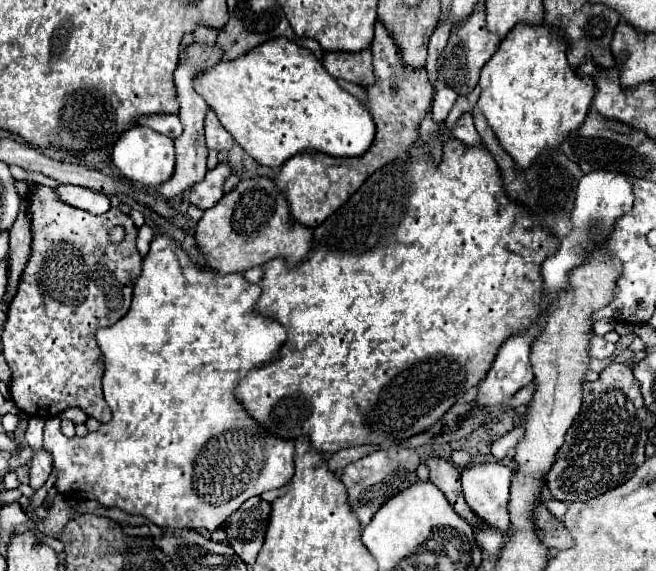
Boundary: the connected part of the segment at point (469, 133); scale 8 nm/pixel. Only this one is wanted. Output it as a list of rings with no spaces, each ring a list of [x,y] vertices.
[[[465,114],[459,118],[459,122],[455,124],[453,128],[453,136],[461,142],[461,144],[467,144],[467,146],[481,146],[481,138],[473,126],[473,116],[471,114]]]

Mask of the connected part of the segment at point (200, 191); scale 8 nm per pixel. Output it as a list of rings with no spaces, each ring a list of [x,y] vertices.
[[[219,164],[213,170],[207,170],[205,178],[191,188],[189,204],[201,210],[215,206],[223,198],[223,182],[229,174],[231,174],[229,166],[223,166],[223,164]]]

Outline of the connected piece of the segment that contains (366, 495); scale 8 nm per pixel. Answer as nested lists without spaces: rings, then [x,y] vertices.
[[[391,446],[387,450],[371,452],[371,454],[355,460],[355,462],[351,462],[343,468],[341,482],[347,488],[349,506],[353,508],[353,512],[355,512],[357,520],[361,522],[361,526],[367,526],[371,522],[371,518],[375,516],[375,512],[389,498],[393,498],[395,494],[403,492],[405,488],[413,486],[419,480],[417,474],[415,474],[419,464],[421,464],[421,458],[415,450],[409,450],[409,448],[403,448],[403,446]]]

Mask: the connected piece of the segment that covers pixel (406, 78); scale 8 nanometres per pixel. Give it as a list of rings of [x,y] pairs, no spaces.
[[[377,22],[375,26],[375,38],[371,44],[373,52],[373,68],[377,82],[367,88],[369,100],[367,108],[377,124],[375,142],[371,148],[359,156],[359,158],[331,158],[319,152],[303,152],[295,154],[295,158],[289,158],[281,172],[275,176],[275,186],[289,202],[291,218],[297,224],[317,228],[327,216],[331,216],[343,202],[359,190],[359,186],[379,168],[393,162],[401,152],[409,150],[409,146],[417,140],[417,128],[423,120],[427,108],[431,106],[433,86],[427,80],[425,68],[423,70],[409,70],[401,64],[397,46],[391,40],[389,32]]]

